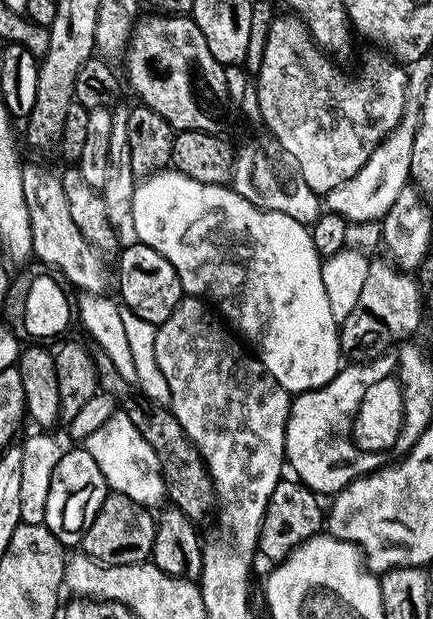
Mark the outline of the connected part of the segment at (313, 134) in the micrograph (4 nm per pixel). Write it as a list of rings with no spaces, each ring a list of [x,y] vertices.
[[[298,17],[276,19],[269,25],[269,41],[265,41],[265,57],[261,57],[261,69],[253,83],[253,93],[259,102],[259,119],[271,130],[271,135],[280,143],[282,154],[290,157],[298,167],[305,185],[316,196],[326,196],[328,191],[337,189],[349,181],[369,161],[373,149],[397,126],[403,116],[407,100],[409,71],[404,64],[379,49],[371,49],[363,59],[356,75],[338,71],[331,61],[319,63],[315,71],[303,64],[303,55],[316,54],[317,48],[311,42],[311,35],[303,20]]]

